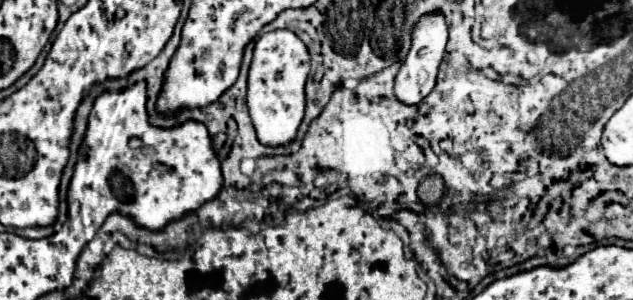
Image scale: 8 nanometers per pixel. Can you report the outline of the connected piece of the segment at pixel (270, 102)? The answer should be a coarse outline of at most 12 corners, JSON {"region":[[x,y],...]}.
{"region":[[264,33],[248,109],[266,147],[296,139],[310,73],[306,45]]}

